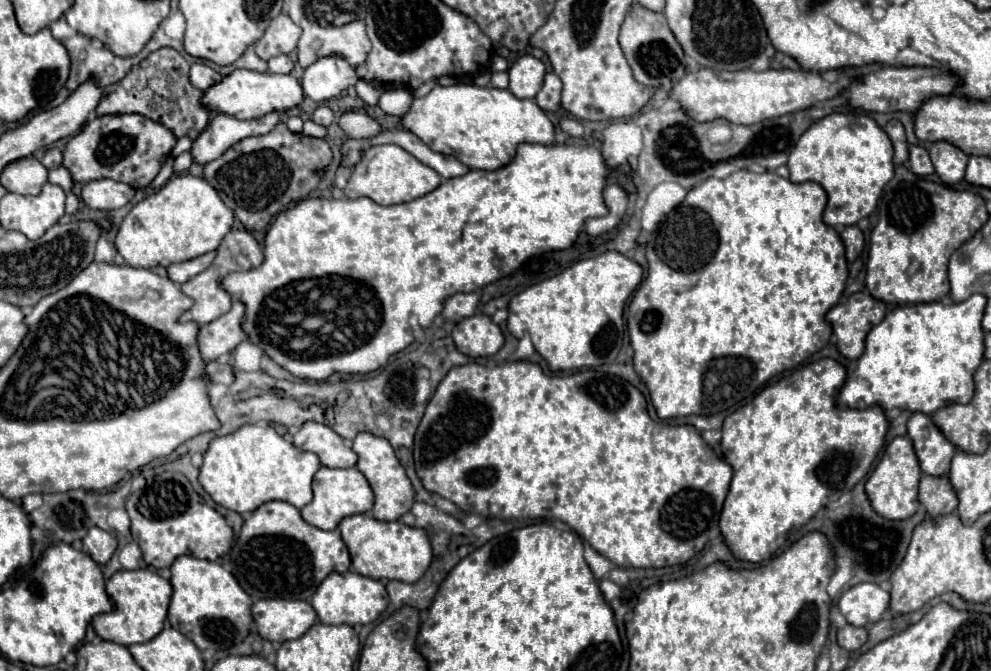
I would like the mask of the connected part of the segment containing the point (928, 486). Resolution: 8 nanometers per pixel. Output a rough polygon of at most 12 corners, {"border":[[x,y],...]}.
{"border":[[922,476],[918,500],[930,520],[958,506],[948,478]]}

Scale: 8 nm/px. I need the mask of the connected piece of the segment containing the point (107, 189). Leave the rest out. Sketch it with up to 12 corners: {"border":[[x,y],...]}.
{"border":[[110,178],[92,180],[82,200],[94,210],[116,210],[134,188]]}

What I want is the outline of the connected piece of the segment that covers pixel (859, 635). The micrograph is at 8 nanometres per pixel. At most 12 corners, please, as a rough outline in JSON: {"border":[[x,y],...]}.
{"border":[[846,624],[838,630],[838,644],[848,652],[866,640],[864,628]]}

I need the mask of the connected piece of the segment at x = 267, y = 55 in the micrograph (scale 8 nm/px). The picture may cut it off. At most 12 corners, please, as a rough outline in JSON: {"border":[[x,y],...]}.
{"border":[[278,14],[256,42],[256,54],[270,60],[294,52],[300,26]]}

